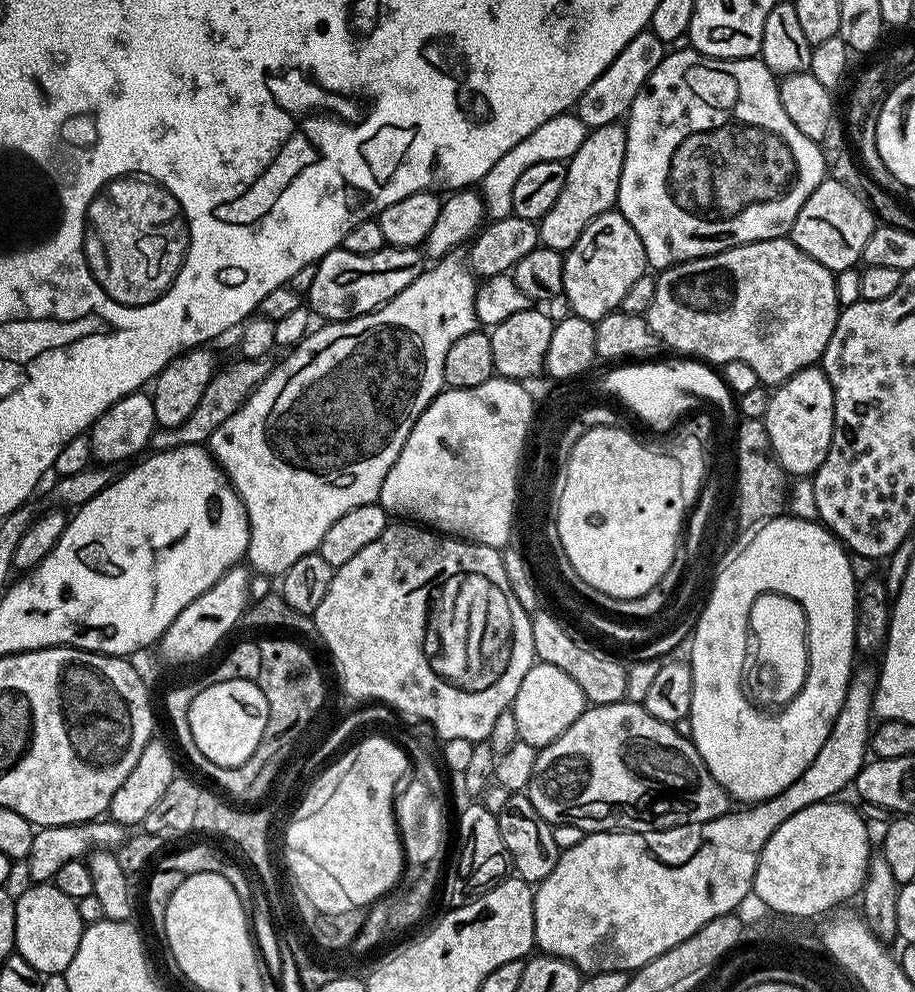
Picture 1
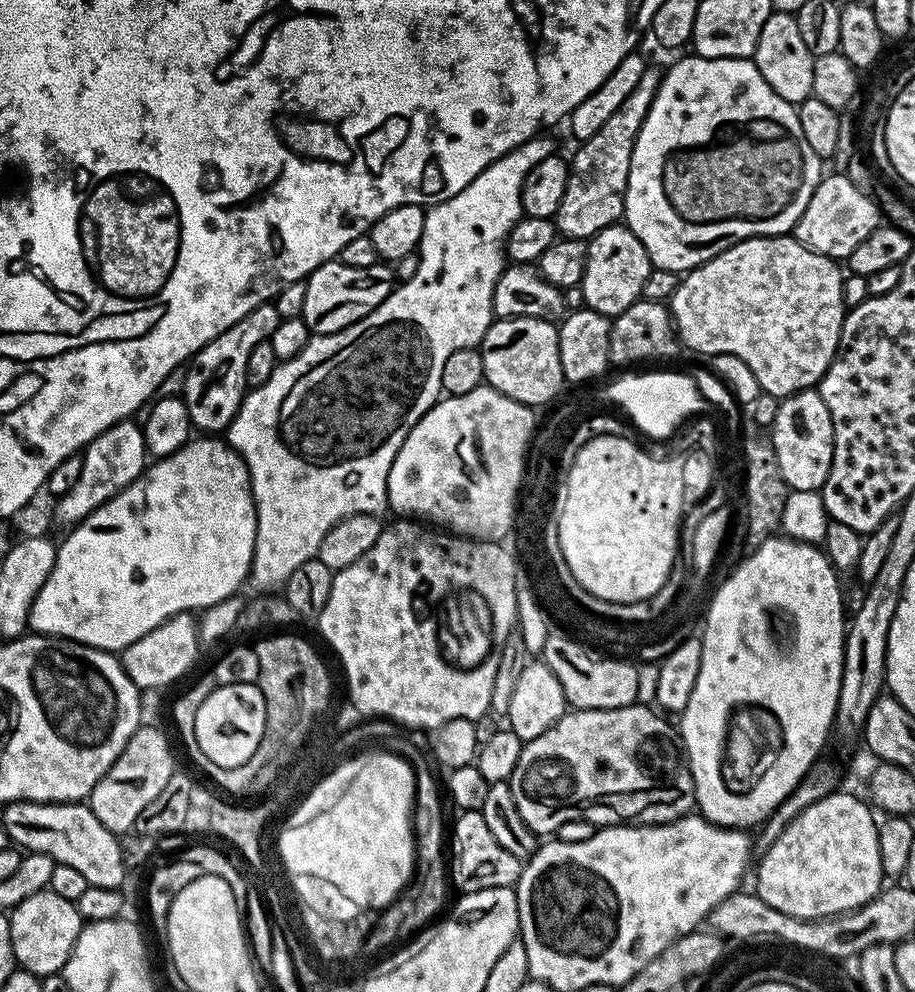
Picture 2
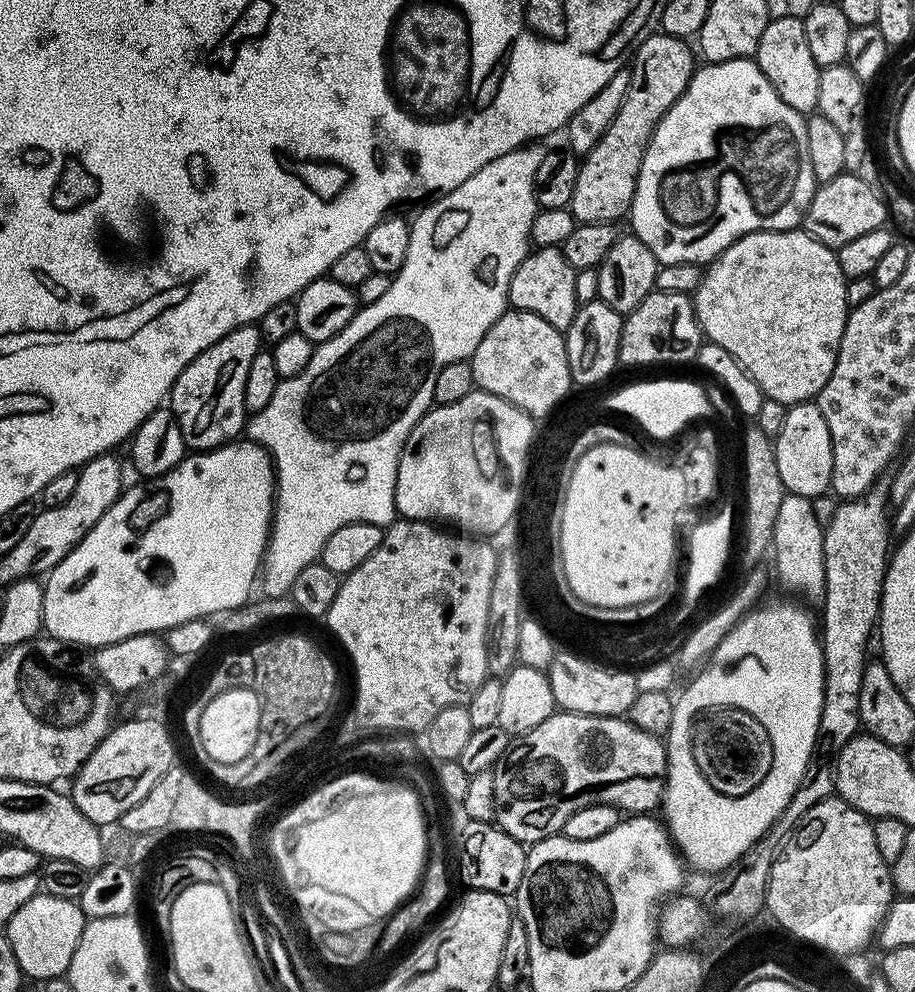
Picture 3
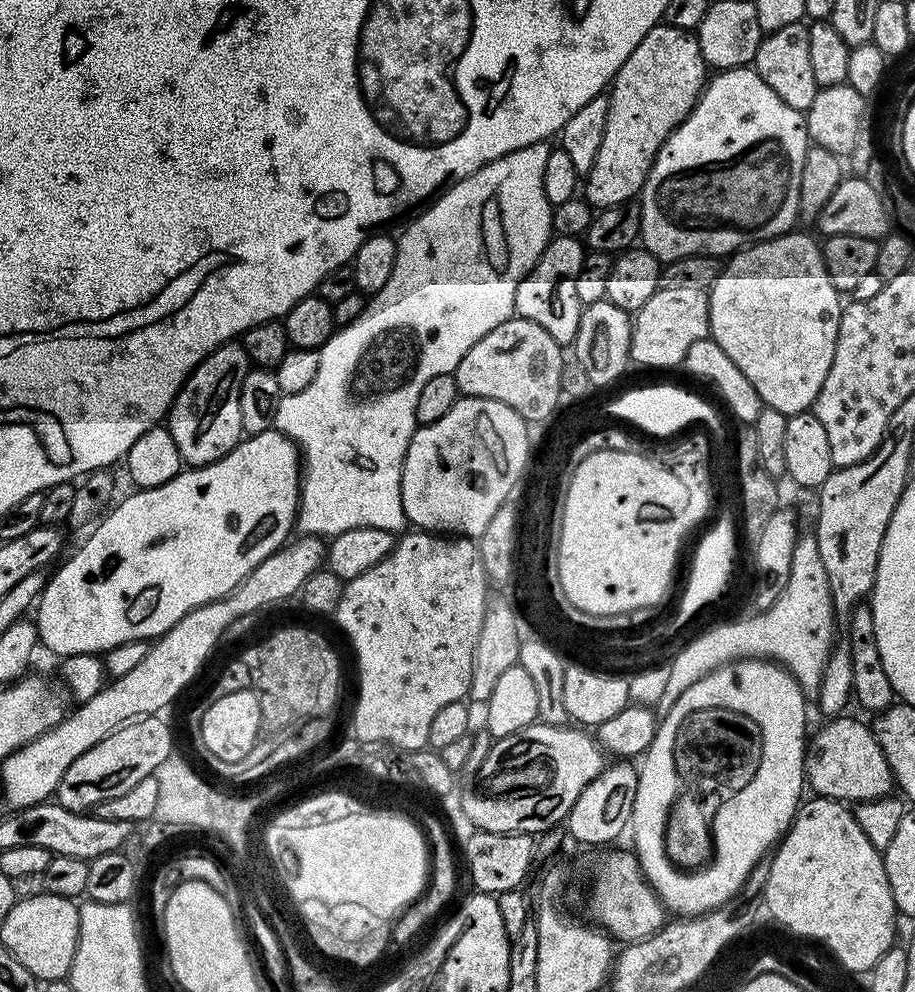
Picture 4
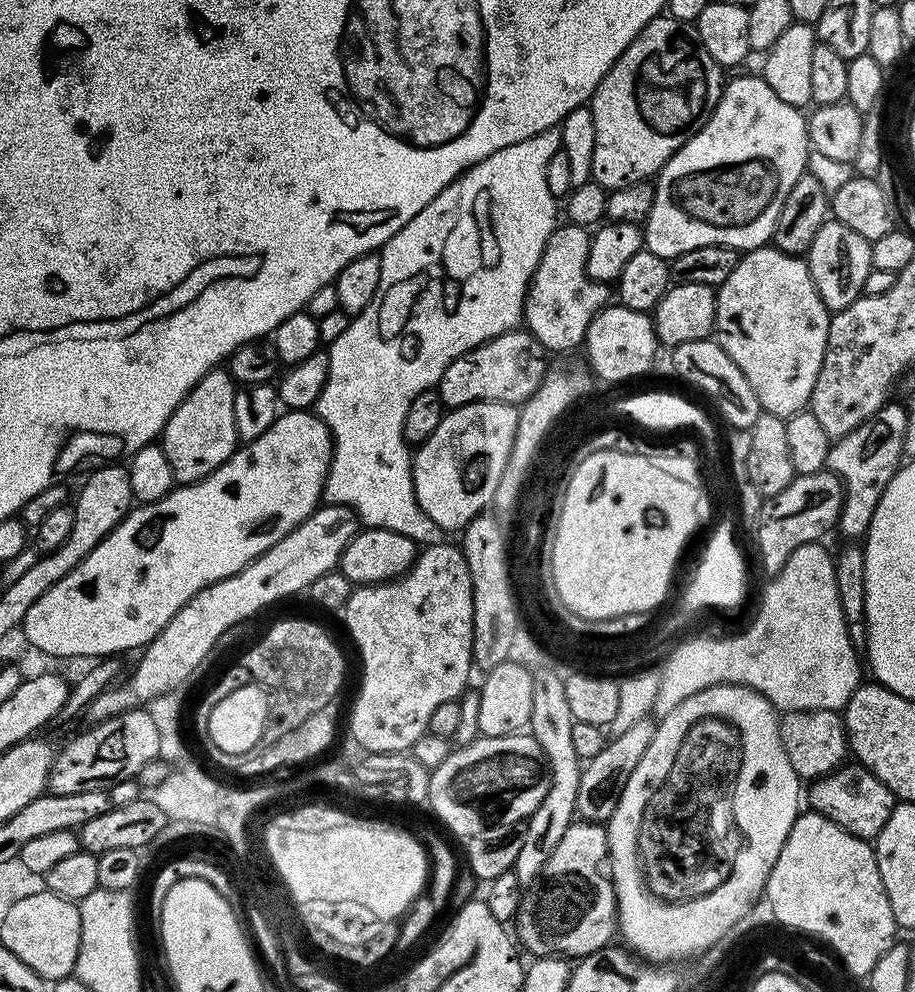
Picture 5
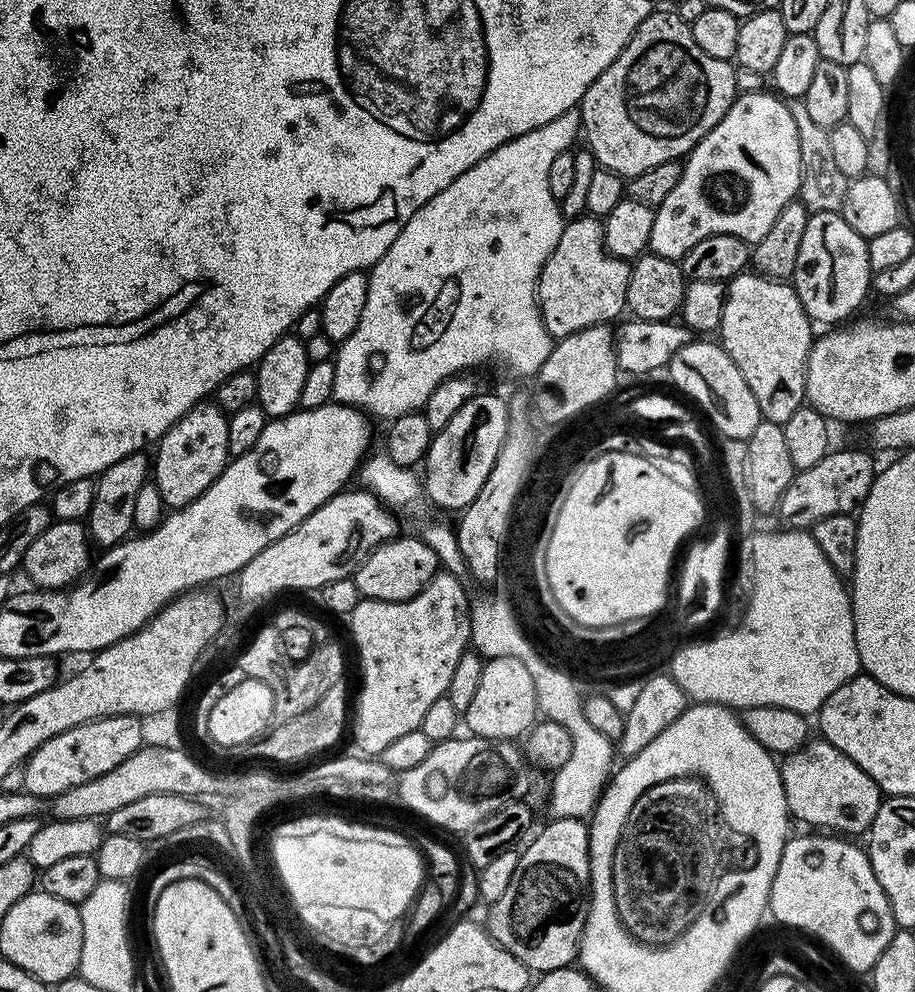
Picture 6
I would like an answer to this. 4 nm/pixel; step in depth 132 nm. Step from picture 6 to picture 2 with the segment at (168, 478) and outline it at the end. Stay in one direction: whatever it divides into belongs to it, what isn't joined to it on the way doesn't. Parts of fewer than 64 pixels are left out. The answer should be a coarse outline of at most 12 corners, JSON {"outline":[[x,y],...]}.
{"outline":[[259,304],[187,365],[193,429],[227,433],[250,385],[246,358],[281,318]]}

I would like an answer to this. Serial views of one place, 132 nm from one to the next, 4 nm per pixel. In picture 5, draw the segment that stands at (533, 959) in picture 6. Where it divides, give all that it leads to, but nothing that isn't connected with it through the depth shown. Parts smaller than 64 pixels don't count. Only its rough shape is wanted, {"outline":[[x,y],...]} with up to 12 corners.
{"outline":[[577,819],[520,898],[525,953],[613,943],[608,829]]}

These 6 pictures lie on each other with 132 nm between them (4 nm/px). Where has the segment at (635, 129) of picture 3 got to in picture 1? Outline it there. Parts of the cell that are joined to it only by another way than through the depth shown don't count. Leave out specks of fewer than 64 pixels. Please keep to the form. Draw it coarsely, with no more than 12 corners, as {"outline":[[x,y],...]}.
{"outline":[[627,127],[593,128],[567,161],[566,186],[538,221],[566,254],[617,207]]}

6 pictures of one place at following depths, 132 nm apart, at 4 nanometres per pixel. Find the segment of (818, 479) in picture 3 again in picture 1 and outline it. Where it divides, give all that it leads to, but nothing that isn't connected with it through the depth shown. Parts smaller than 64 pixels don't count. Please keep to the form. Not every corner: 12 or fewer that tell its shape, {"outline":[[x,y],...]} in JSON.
{"outline":[[823,367],[794,374],[763,418],[792,478],[826,462],[834,394]]}

